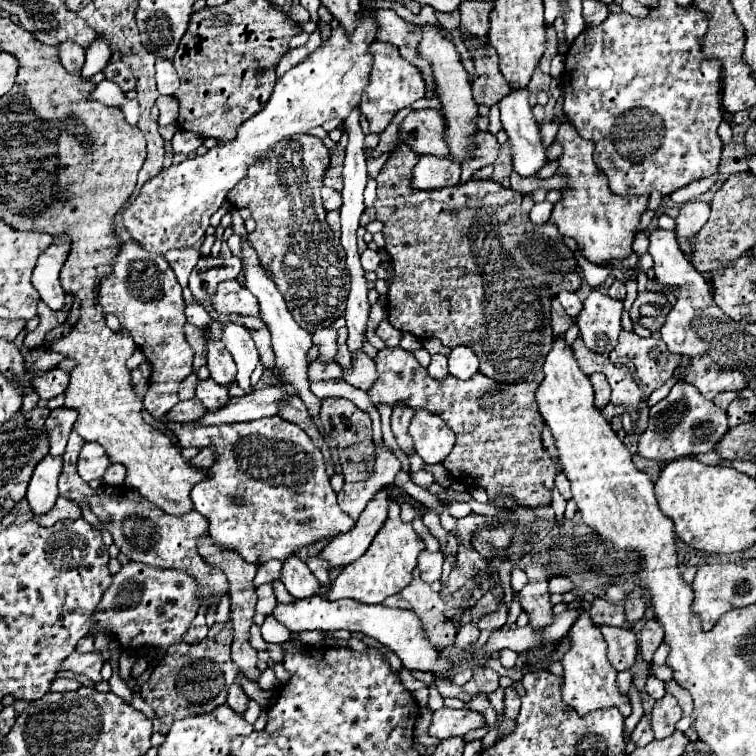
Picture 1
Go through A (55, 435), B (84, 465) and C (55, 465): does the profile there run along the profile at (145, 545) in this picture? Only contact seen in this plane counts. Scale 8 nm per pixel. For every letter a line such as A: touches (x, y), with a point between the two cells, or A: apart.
A: touches (66, 443)
B: touches (76, 465)
C: touches (59, 476)

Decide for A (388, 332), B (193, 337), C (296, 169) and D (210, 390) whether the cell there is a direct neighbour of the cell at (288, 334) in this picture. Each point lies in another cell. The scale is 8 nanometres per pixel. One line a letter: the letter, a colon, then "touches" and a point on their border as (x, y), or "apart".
A: apart
B: apart
C: touches (290, 311)
D: apart

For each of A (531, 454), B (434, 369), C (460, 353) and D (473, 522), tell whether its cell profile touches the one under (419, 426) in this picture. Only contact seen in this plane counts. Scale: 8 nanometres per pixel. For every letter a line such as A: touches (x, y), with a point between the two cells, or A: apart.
A: touches (441, 419)
B: apart
C: apart
D: apart

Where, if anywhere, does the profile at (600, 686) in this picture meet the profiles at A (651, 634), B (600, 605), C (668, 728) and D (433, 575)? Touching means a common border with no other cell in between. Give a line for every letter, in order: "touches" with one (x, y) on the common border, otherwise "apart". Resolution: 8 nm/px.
A: apart
B: touches (591, 619)
C: apart
D: apart

